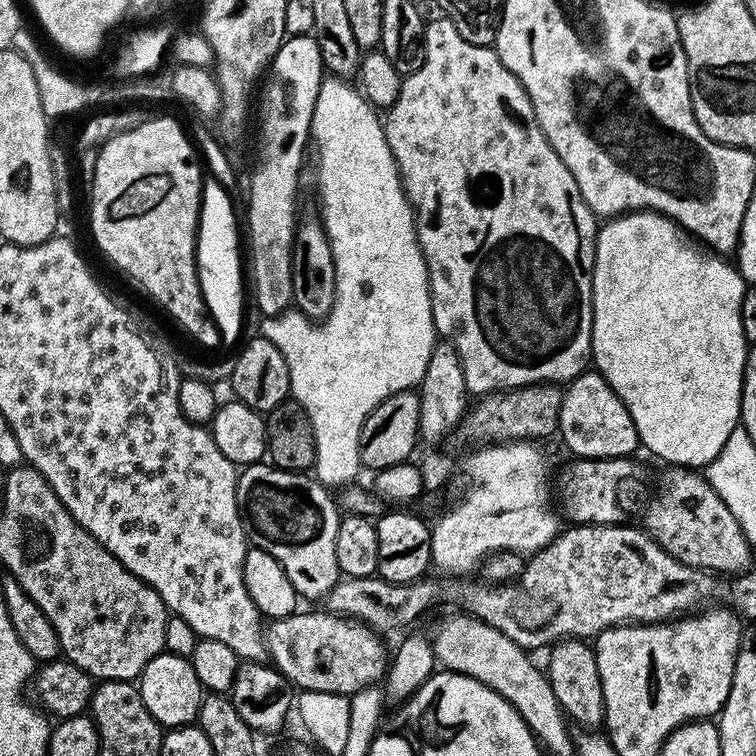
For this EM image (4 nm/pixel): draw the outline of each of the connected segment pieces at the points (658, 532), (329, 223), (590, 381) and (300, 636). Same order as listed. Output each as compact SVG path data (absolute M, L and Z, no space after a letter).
M668 466L665 469L660 476L660 489L644 512L644 531L658 542L658 546L662 546L662 550L666 550L666 554L678 558L678 562L691 568L711 570L716 574L739 574L749 571L753 567L754 549L750 546L742 526L738 526L738 518L730 514L730 506L726 506L726 502L722 502L722 498L718 498L718 494L710 486L707 475L683 466Z
M324 78L320 84L320 93L317 95L317 102L314 106L311 143L316 143L316 184L320 187L320 212L319 215L324 221L324 229L328 232L328 241L333 253L356 252L356 268L341 267L338 272L338 284L341 289L348 288L353 284L356 287L356 316L339 316L333 314L319 322L303 316L301 312L287 310L278 316L267 317L265 323L258 328L259 335L264 336L286 358L286 366L290 374L290 386L288 387L291 399L296 401L308 413L309 421L312 423L313 436L316 450L316 463L314 467L315 479L325 487L337 488L349 485L358 472L362 470L363 464L358 454L358 438L366 418L372 413L383 400L390 398L399 392L406 392L415 389L421 378L426 374L426 362L430 362L430 354L438 342L438 333L432 321L432 296L428 292L428 267L424 261L424 255L420 249L420 243L416 237L416 217L412 214L412 205L408 203L408 197L404 195L404 185L400 183L400 172L396 169L396 159L388 145L388 139L384 133L384 126L377 109L365 99L357 89L352 89L347 79Z
M585 370L573 380L567 381L563 393L558 436L564 439L573 457L613 460L619 456L628 458L633 455L632 451L640 444L640 436L622 398L618 398L604 376L595 370Z
M322 610L302 612L271 621L264 632L264 648L271 656L271 663L294 687L305 692L351 696L373 687L385 677L390 652L372 628L358 620Z

